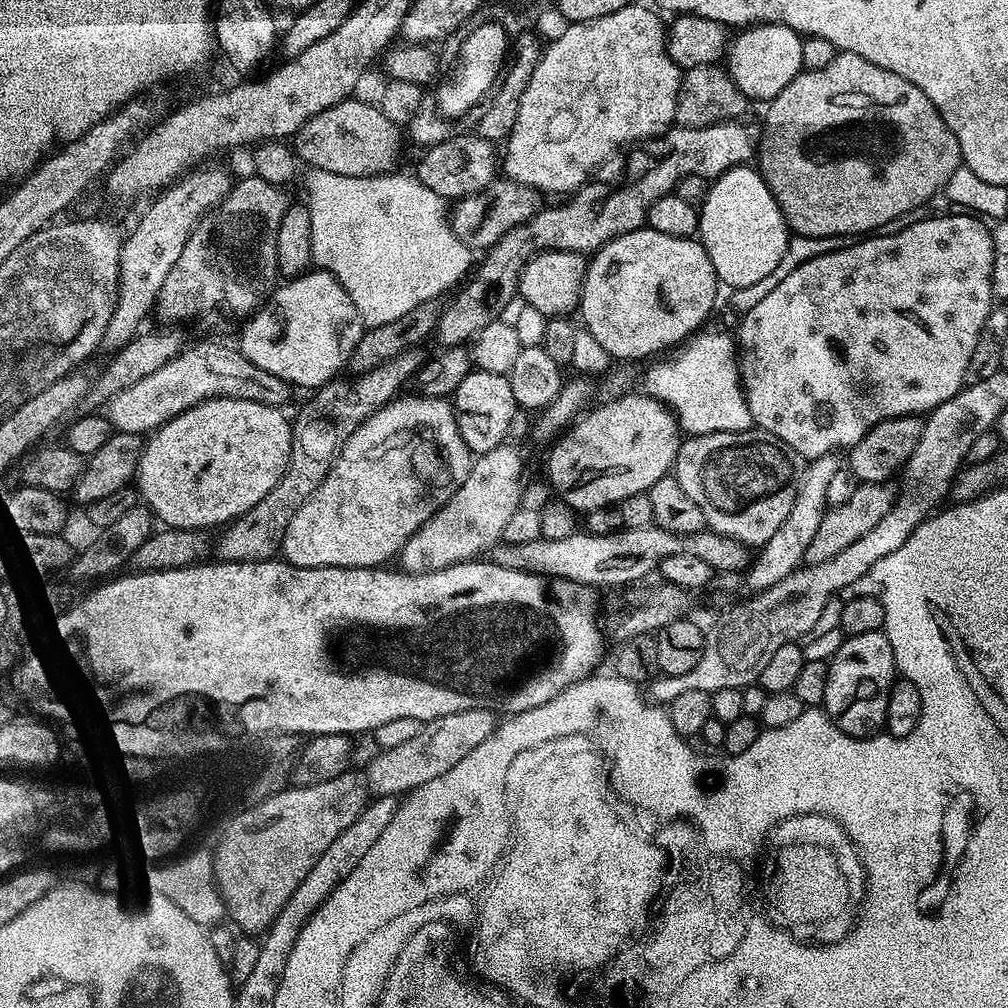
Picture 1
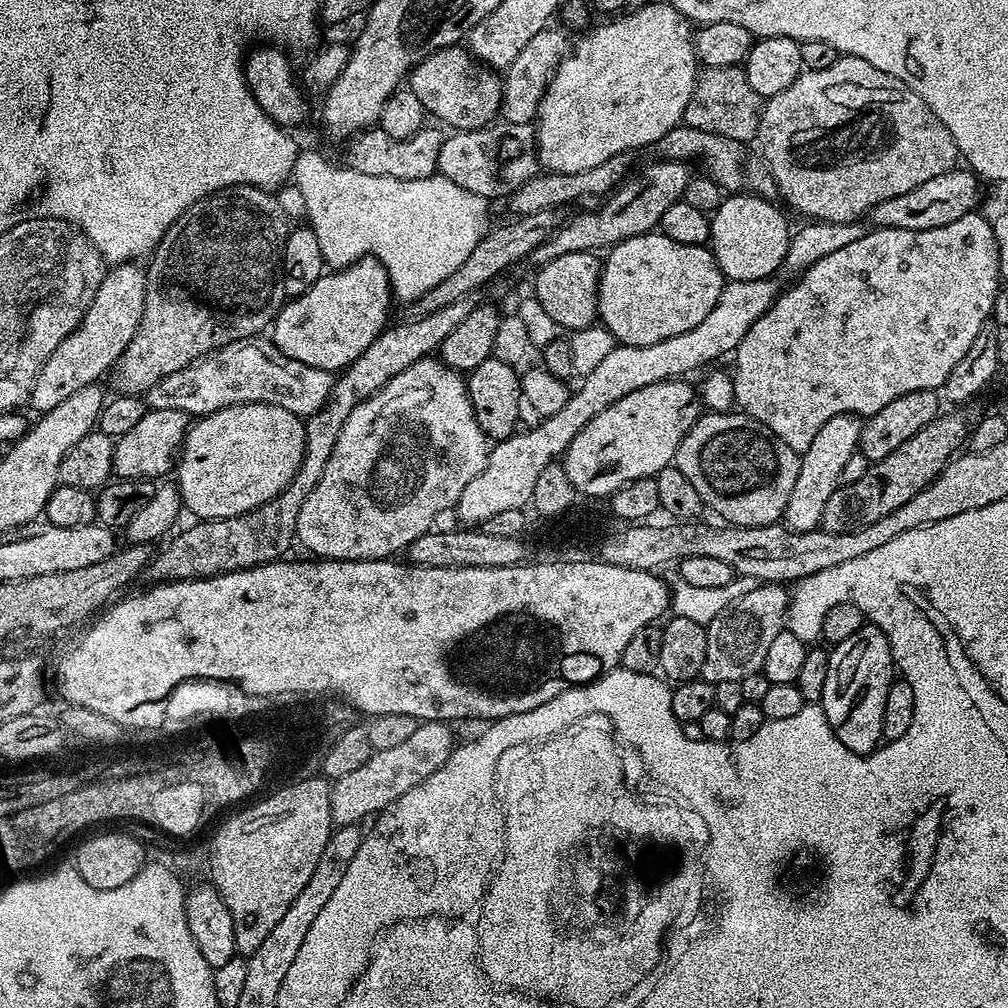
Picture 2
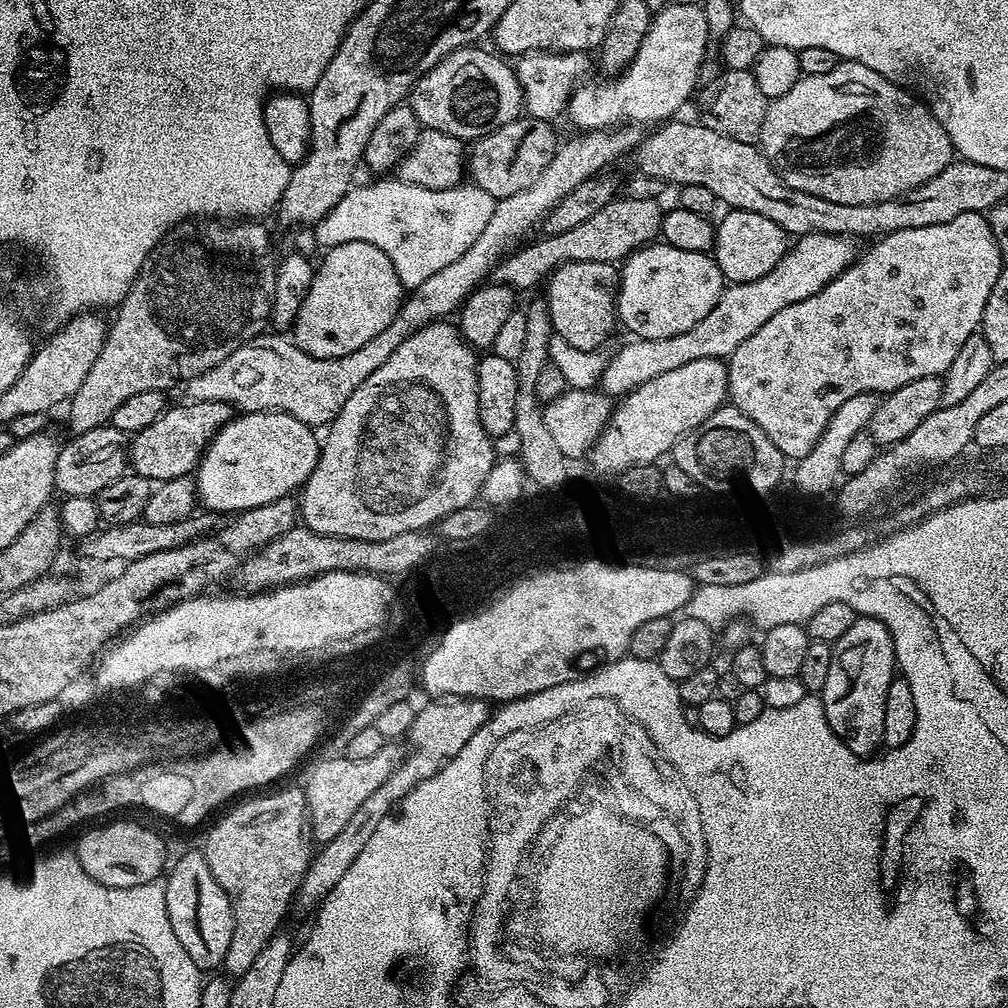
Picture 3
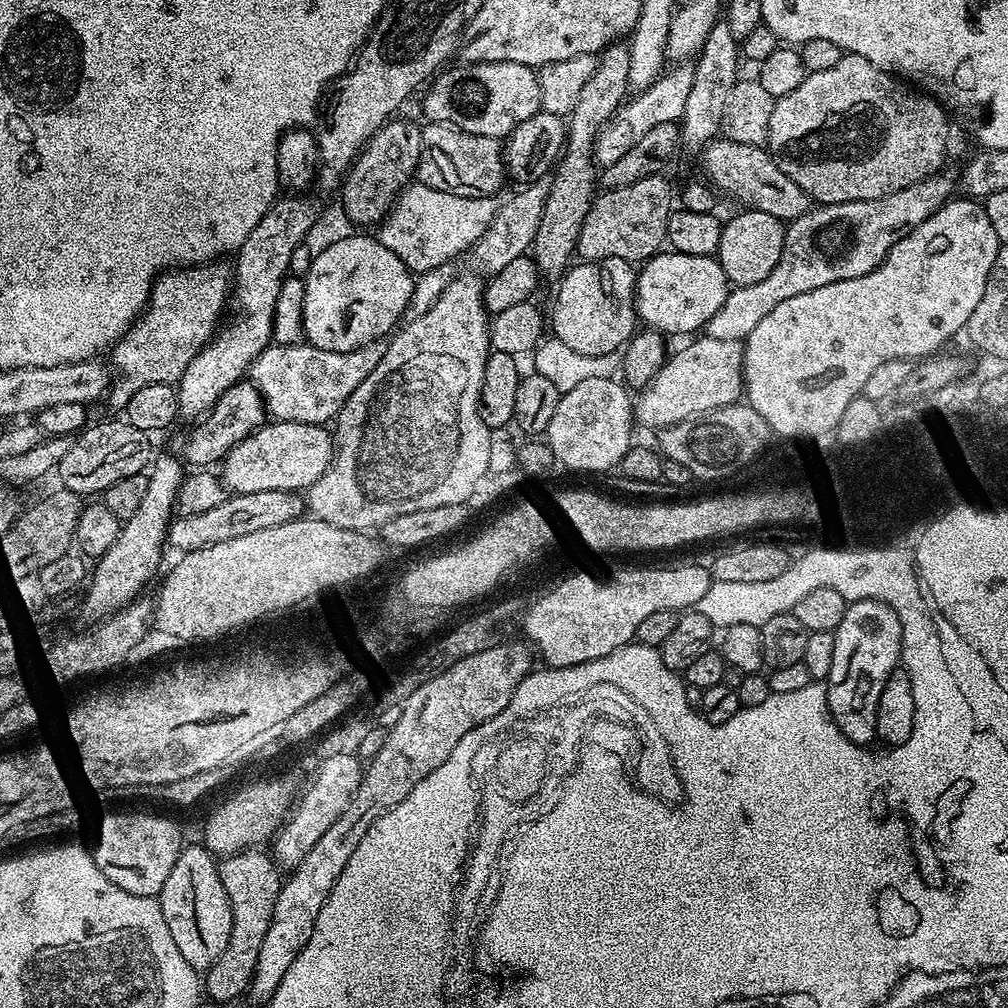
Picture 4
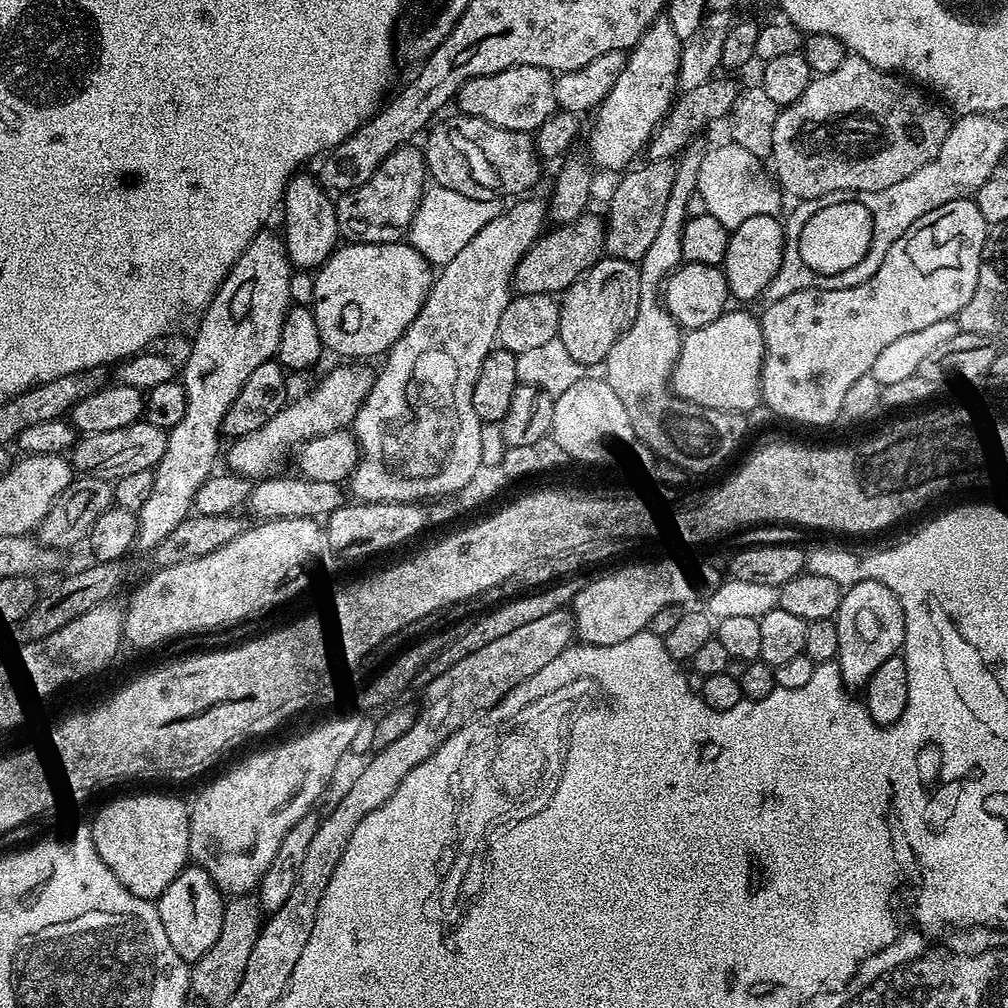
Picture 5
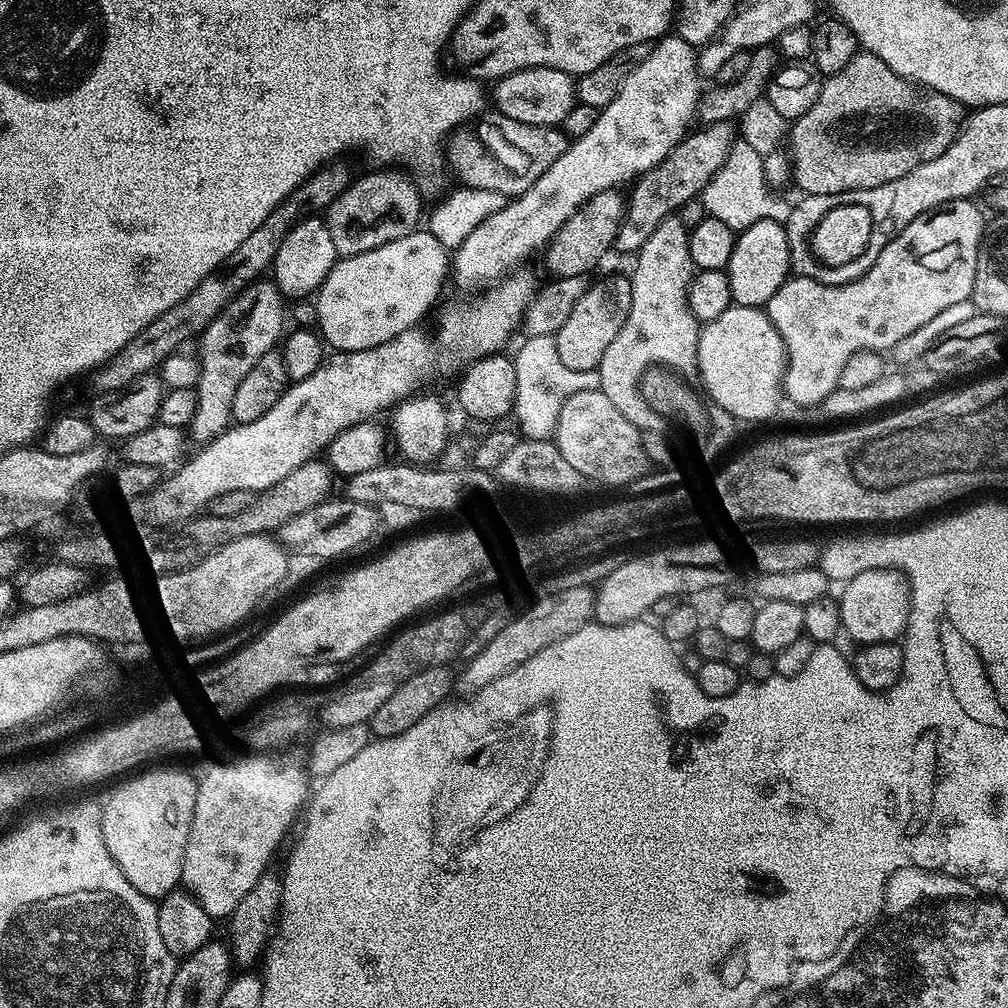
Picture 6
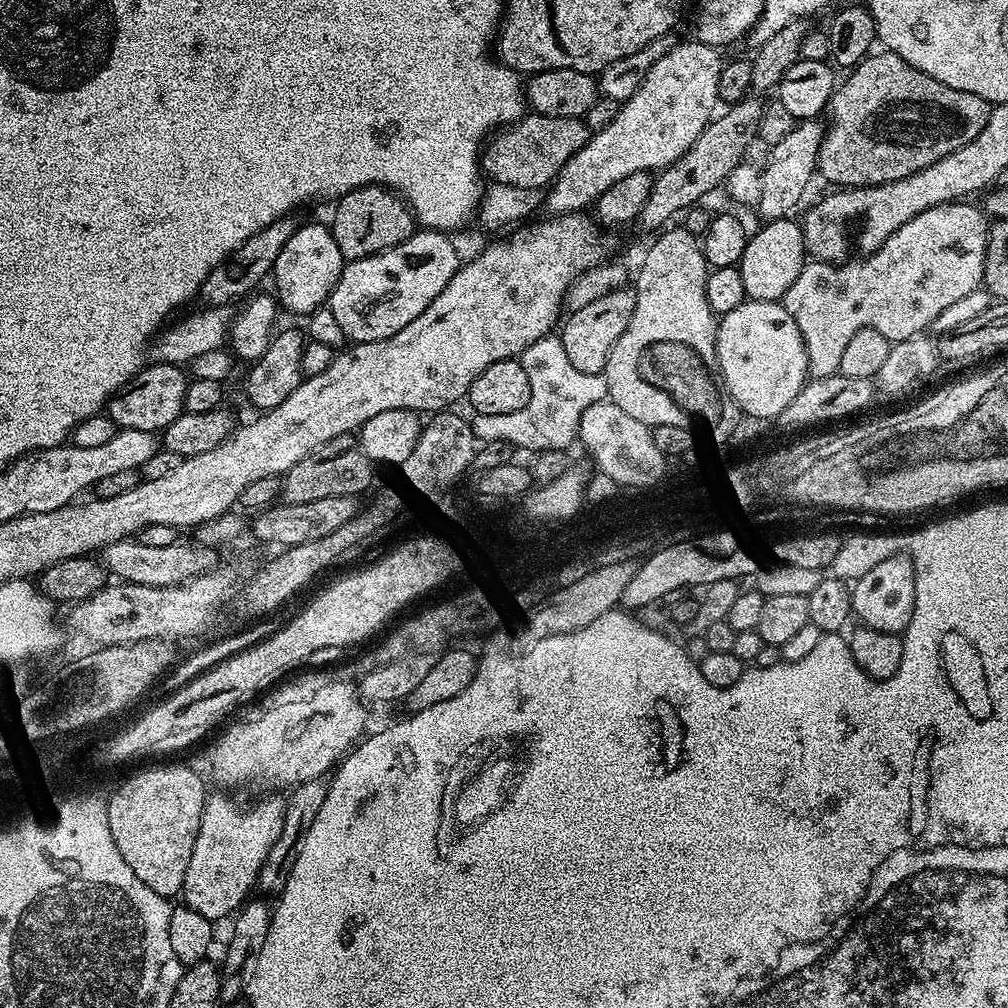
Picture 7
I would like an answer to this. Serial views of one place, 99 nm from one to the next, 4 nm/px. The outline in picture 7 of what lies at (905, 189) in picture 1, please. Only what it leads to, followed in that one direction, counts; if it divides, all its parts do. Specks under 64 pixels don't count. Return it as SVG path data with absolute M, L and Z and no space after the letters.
M880 50L880 53L878 52L865 56L855 68L847 73L848 81L845 84L843 81L837 87L836 91L832 93L832 99L830 101L832 121L827 121L824 139L820 146L818 161L819 175L824 175L832 184L848 184L844 186L847 186L849 189L862 188L874 184L889 184L892 180L901 180L907 176L914 175L915 172L920 172L926 166L930 166L942 158L946 158L954 150L964 148L970 142L974 142L974 138L978 138L978 134L982 134L982 130L992 113L989 101L983 100L978 94L970 94L966 90L954 90L950 86L938 82L934 78L930 78L926 73L918 71L914 66L910 66L898 54L887 50Z

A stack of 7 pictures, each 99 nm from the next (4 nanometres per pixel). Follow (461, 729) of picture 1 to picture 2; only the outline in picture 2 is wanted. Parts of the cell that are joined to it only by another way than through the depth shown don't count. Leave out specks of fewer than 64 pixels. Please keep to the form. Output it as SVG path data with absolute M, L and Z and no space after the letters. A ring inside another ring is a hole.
M429 720L415 725L409 736L401 738L397 744L389 748L373 751L372 757L358 770L346 774L334 781L330 788L328 805L332 811L333 825L345 824L359 825L368 815L379 814L394 803L406 790L418 786L434 770L438 770L450 758L454 747L452 732L447 723L438 720ZM372 812L372 813L371 813Z

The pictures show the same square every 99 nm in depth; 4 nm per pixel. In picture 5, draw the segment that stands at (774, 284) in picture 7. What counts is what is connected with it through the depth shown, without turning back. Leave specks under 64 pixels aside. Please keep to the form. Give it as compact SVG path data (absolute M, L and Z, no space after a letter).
M775 216L749 218L730 232L722 271L728 291L740 300L763 297L784 261L784 224Z

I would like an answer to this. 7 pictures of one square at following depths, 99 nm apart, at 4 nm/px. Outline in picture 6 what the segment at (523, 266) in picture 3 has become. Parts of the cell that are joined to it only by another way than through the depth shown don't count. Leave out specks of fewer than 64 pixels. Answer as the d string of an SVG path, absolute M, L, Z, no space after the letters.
M733 121L714 122L689 131L670 154L658 166L654 166L649 172L643 172L631 185L632 193L627 193L624 221L618 230L618 238L614 245L615 251L635 254L654 234L658 222L662 222L667 216L679 213L683 204L697 199L704 187L714 178L718 170L726 162L730 154L732 144L738 139L738 128Z

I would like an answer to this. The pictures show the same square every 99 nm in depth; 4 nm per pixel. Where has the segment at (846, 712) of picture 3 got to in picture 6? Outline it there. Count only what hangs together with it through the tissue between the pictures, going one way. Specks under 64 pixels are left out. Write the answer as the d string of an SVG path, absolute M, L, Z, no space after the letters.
M894 568L866 570L851 577L843 588L844 593L838 596L840 626L843 635L848 635L856 646L890 644L903 637L908 615L912 612L912 594L903 572Z

